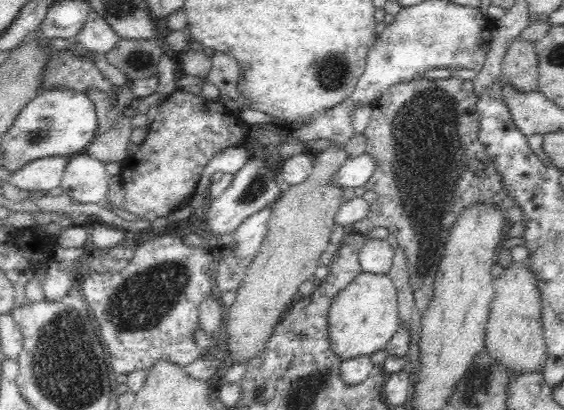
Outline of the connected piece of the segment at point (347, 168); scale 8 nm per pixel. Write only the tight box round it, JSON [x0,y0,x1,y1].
[332,152,377,188]

